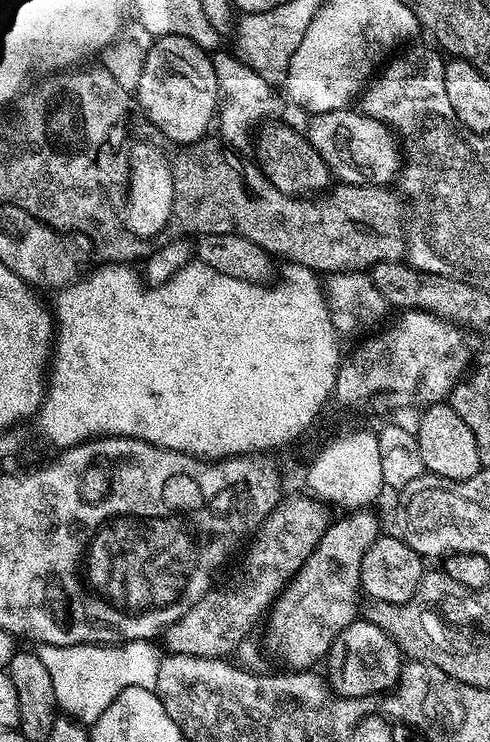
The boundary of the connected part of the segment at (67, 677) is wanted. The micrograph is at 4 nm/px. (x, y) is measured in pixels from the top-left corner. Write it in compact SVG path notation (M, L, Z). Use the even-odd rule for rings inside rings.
M131 640L115 645L74 644L56 648L56 664L47 663L47 670L53 682L57 707L74 718L97 718L126 687L155 691L162 656L153 646L151 641Z

